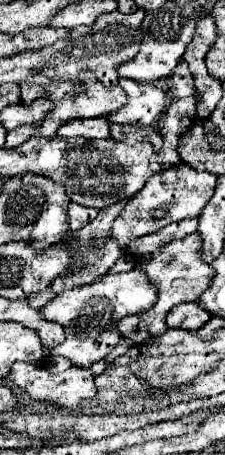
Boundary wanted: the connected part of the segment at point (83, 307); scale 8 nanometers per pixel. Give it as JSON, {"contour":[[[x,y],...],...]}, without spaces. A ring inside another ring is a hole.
{"contour":[[[133,267],[127,273],[107,273],[103,277],[97,277],[91,285],[75,287],[69,291],[59,293],[49,301],[41,313],[47,321],[57,321],[65,329],[65,341],[51,349],[51,355],[67,357],[77,367],[91,367],[93,363],[105,359],[113,347],[119,343],[121,333],[117,333],[117,321],[127,315],[143,313],[145,309],[151,309],[157,303],[157,291],[153,289],[153,283],[145,273],[137,267]]]}

